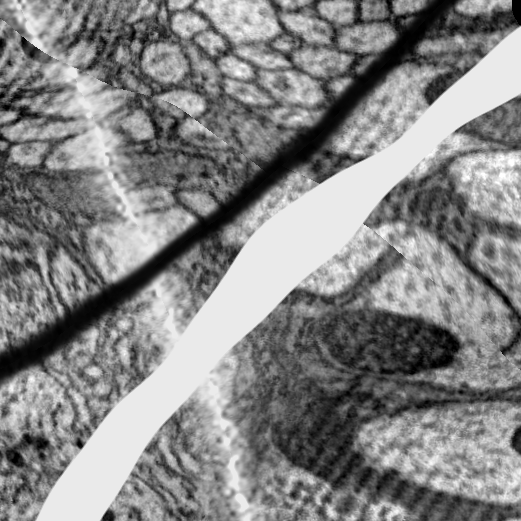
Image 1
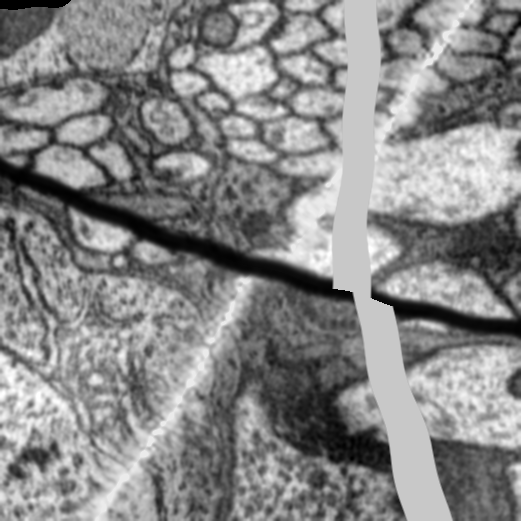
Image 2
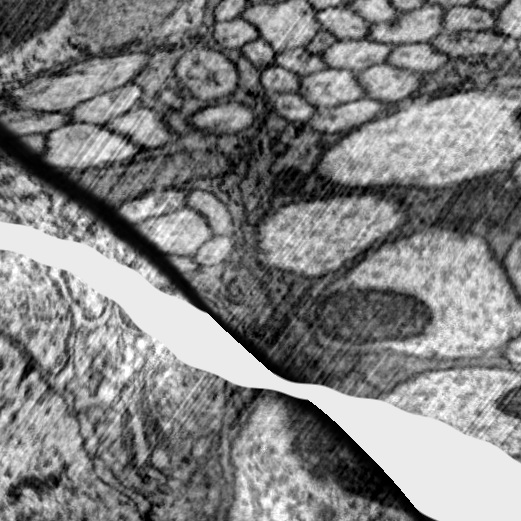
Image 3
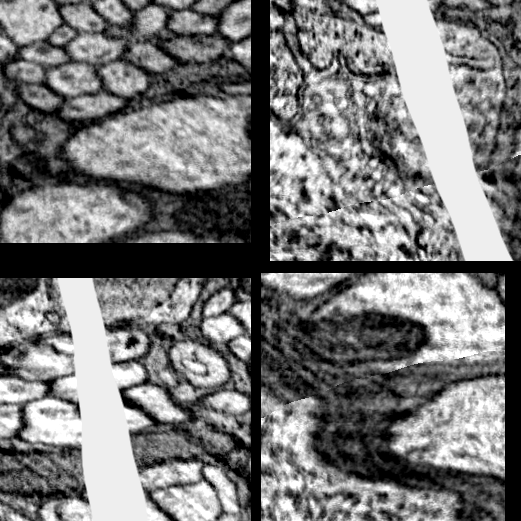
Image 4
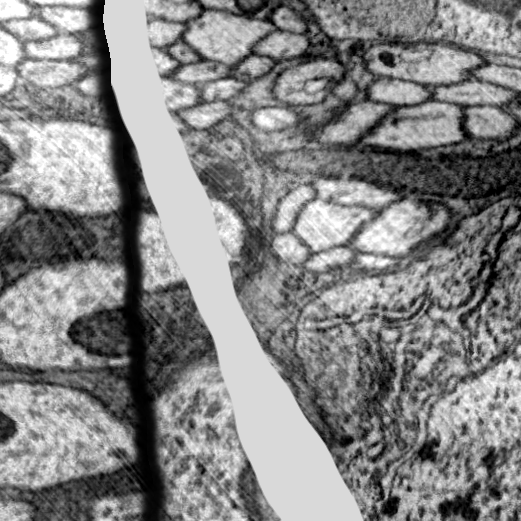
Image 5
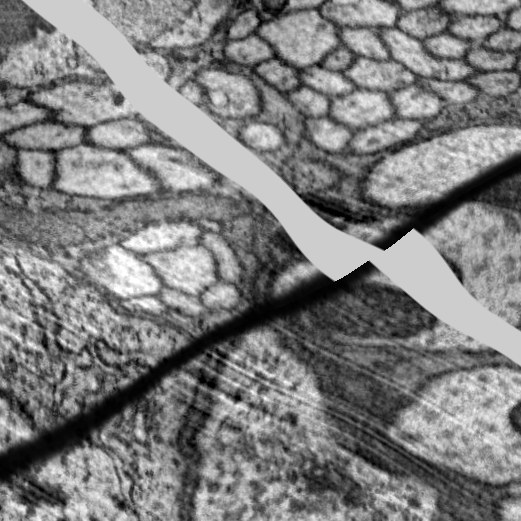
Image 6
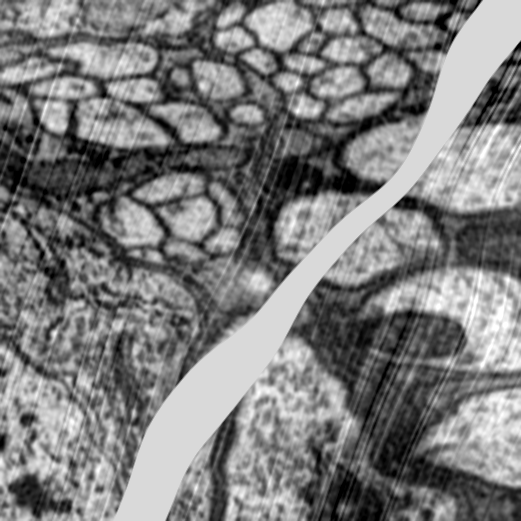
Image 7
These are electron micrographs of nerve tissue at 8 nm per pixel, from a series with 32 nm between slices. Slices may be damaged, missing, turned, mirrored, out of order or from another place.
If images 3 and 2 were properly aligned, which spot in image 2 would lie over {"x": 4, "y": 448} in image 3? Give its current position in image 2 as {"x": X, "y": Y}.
{"x": 5, "y": 424}

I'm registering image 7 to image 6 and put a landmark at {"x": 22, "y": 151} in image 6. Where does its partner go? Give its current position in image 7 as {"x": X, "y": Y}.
{"x": 33, "y": 102}

